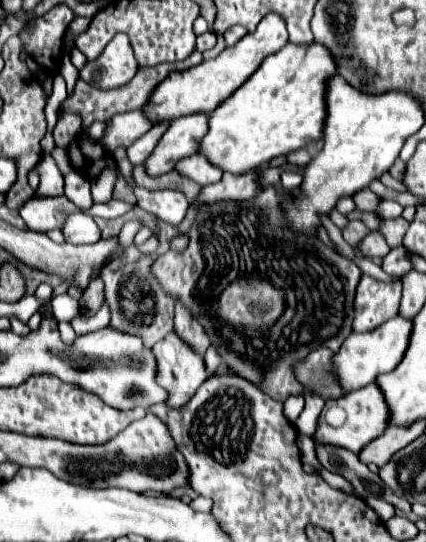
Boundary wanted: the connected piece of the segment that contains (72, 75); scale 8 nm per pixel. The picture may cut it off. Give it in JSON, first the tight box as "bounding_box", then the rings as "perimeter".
{"bounding_box":[62,53,78,97],"perimeter":[[[64,53],[62,57],[62,77],[66,79],[66,85],[68,85],[68,97],[74,93],[74,85],[78,81],[78,69],[72,65],[70,61],[70,53]]]}

